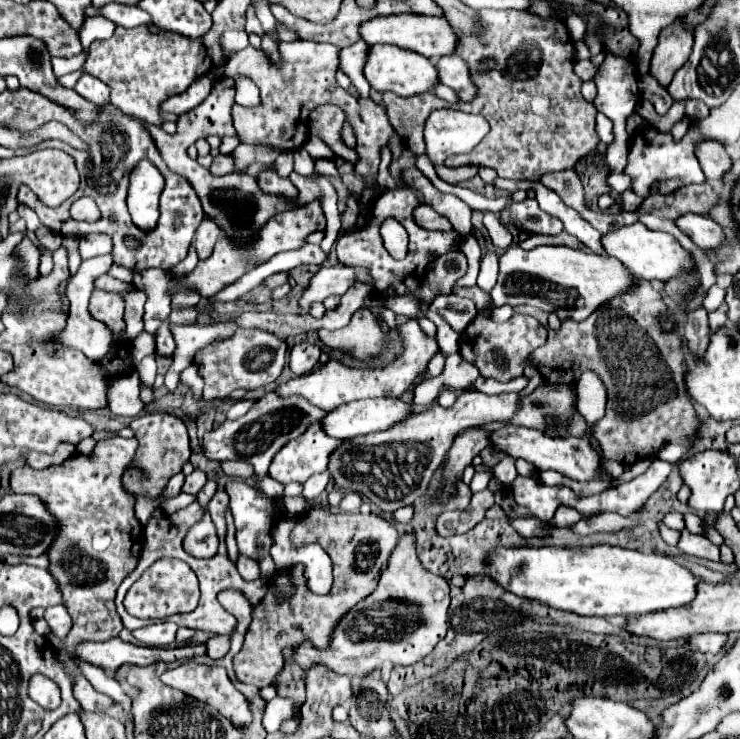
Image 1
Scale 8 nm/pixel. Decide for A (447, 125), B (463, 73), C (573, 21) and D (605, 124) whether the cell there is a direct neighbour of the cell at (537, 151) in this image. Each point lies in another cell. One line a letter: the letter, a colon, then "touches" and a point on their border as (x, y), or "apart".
A: touches (474, 147)
B: touches (470, 76)
C: touches (568, 32)
D: touches (595, 128)

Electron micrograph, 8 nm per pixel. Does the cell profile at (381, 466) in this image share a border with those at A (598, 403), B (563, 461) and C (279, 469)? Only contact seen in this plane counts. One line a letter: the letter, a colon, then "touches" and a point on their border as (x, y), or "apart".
A: touches (576, 396)
B: touches (524, 426)
C: touches (332, 453)

